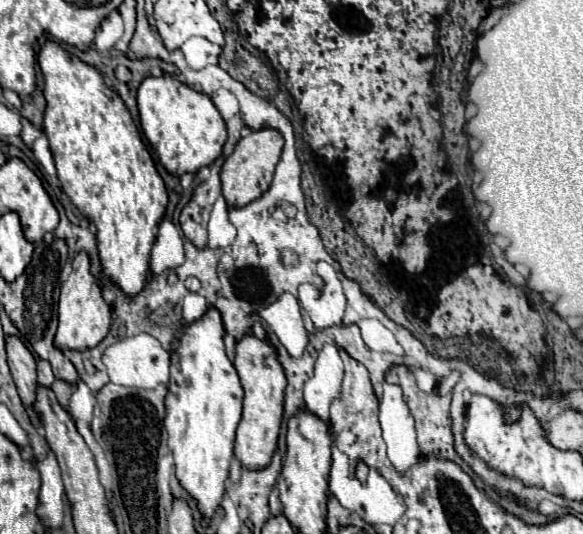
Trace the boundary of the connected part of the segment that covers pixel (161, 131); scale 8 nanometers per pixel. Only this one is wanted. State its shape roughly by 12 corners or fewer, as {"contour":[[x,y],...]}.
{"contour":[[171,74],[137,90],[141,128],[171,174],[221,154],[207,94]]}

